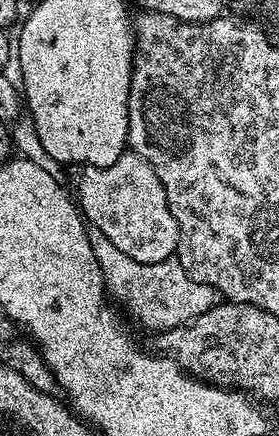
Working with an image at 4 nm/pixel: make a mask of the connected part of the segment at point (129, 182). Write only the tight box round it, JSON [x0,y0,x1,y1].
[77,151,179,264]

